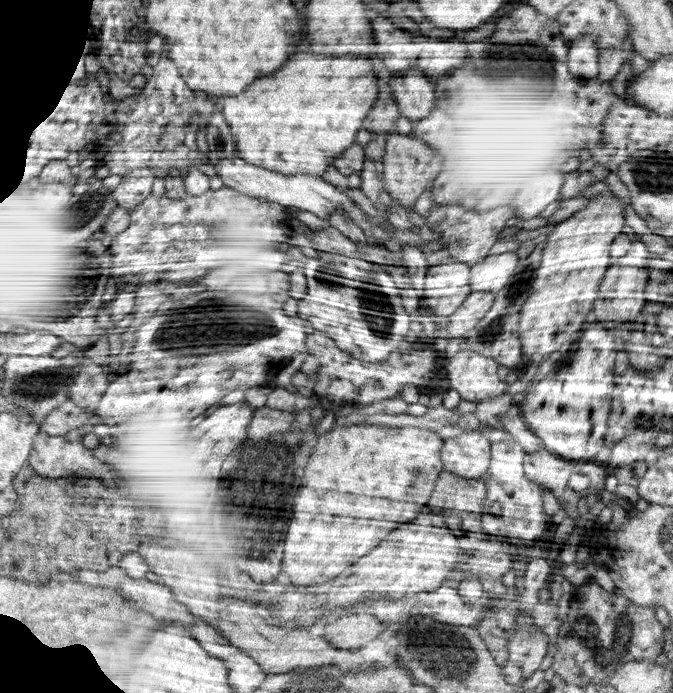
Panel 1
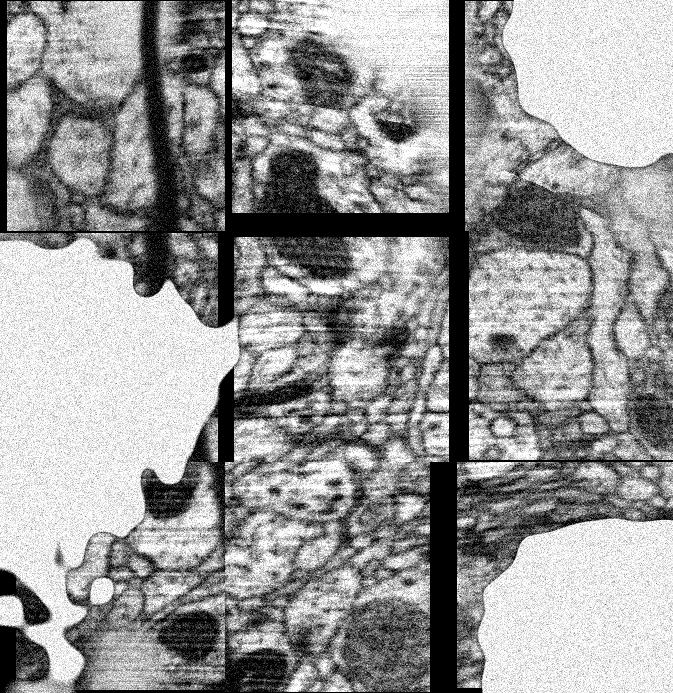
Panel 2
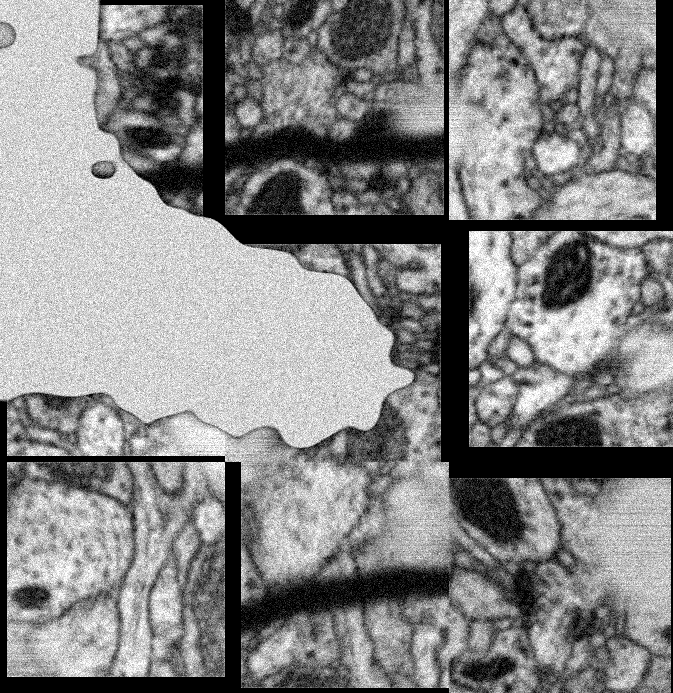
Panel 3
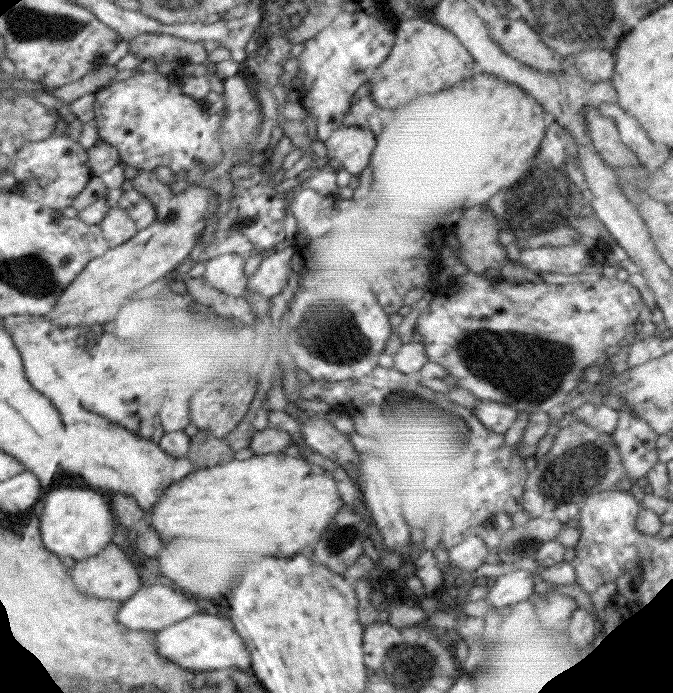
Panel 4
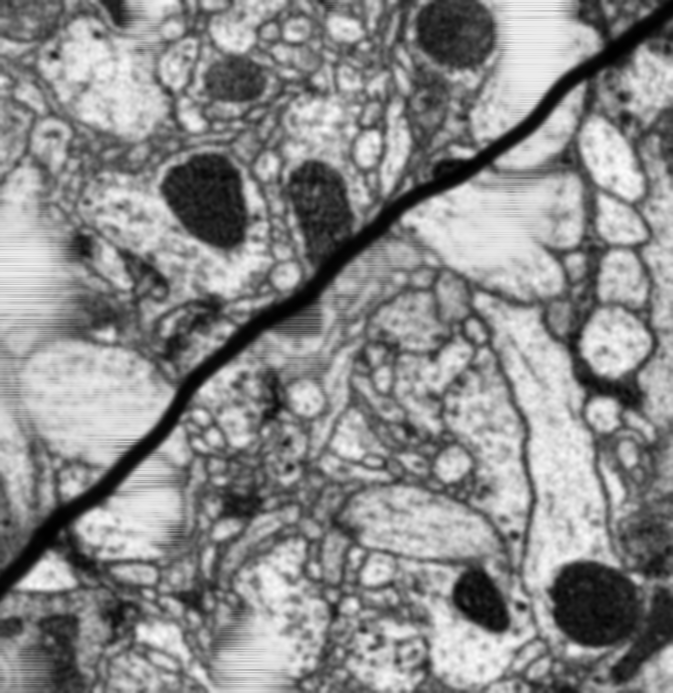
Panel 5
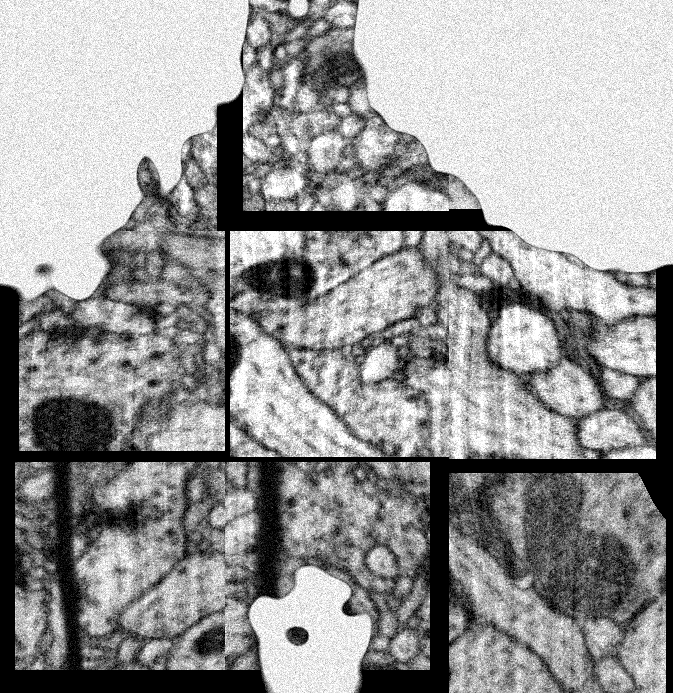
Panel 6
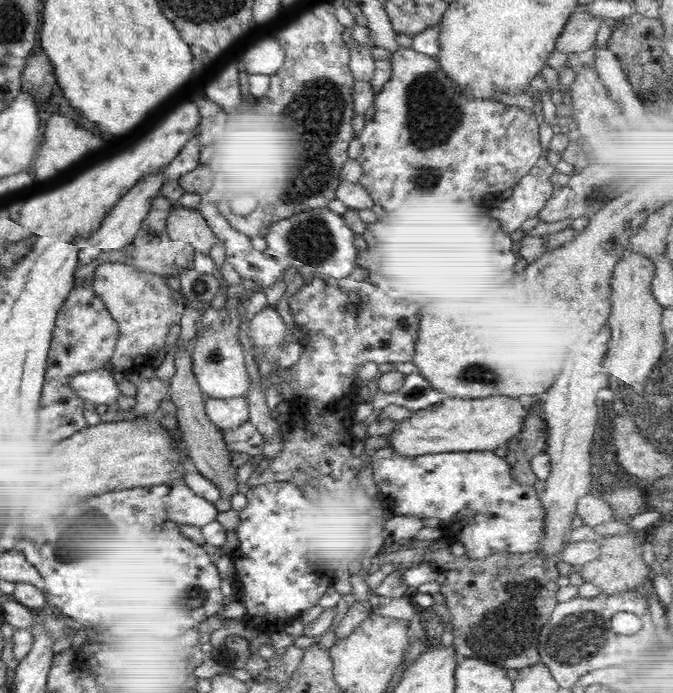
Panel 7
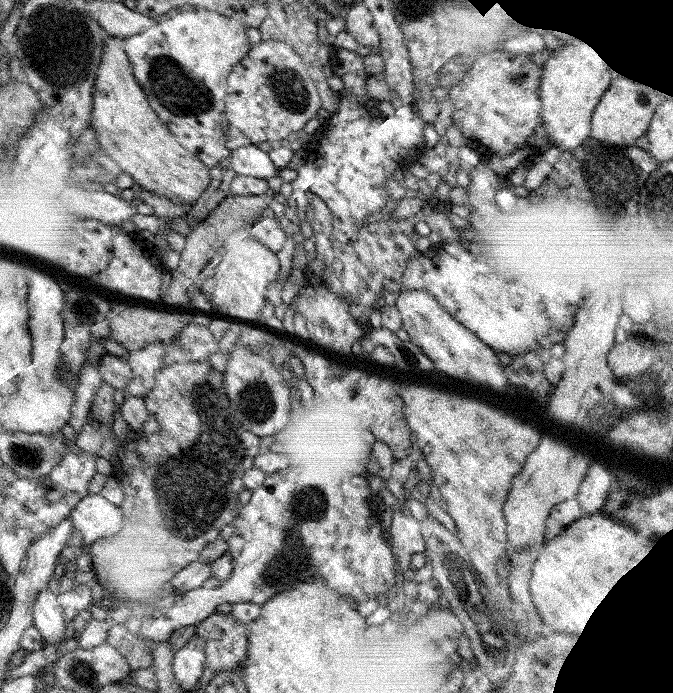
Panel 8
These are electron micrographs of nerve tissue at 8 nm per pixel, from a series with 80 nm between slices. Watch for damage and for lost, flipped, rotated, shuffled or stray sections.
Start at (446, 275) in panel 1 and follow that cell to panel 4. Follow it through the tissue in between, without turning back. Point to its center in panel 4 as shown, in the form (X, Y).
(271, 276)

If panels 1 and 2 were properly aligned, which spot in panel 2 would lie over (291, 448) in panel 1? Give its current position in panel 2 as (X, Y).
(498, 230)

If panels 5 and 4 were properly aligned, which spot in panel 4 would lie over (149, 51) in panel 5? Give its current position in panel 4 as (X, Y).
(661, 440)

